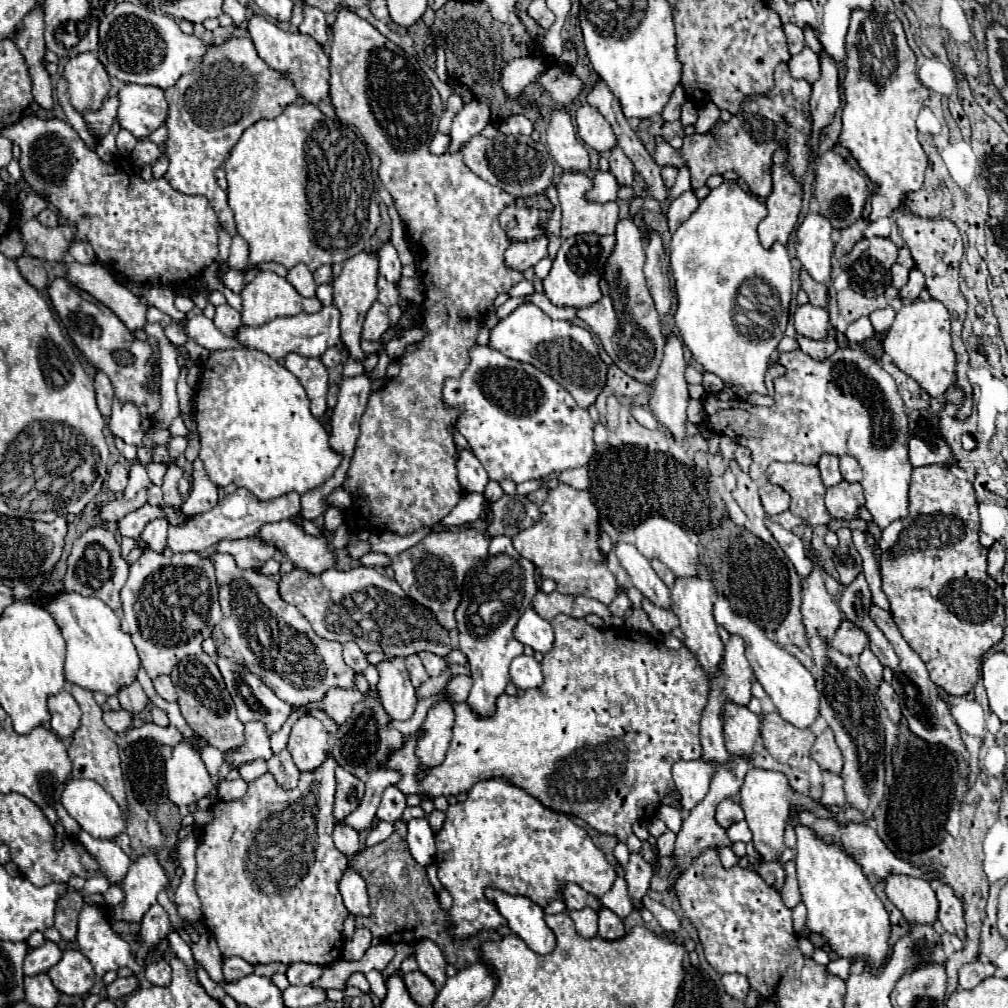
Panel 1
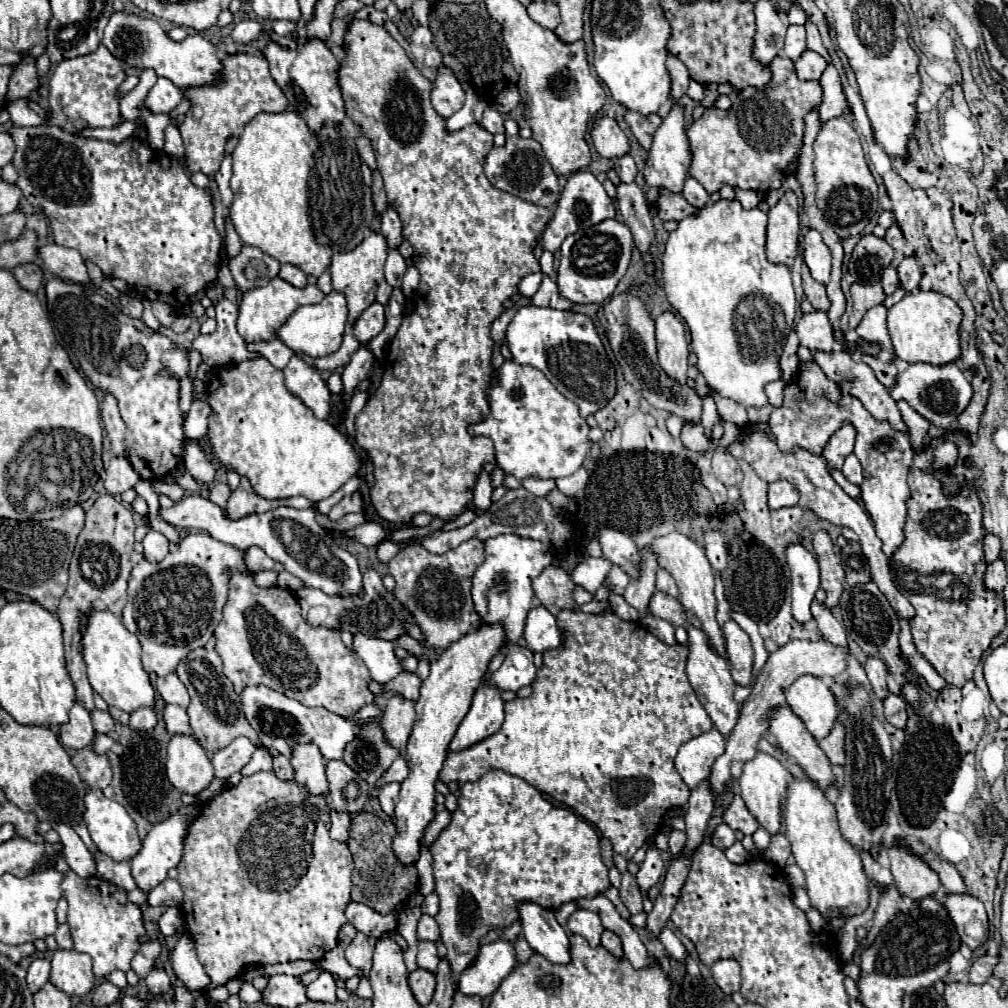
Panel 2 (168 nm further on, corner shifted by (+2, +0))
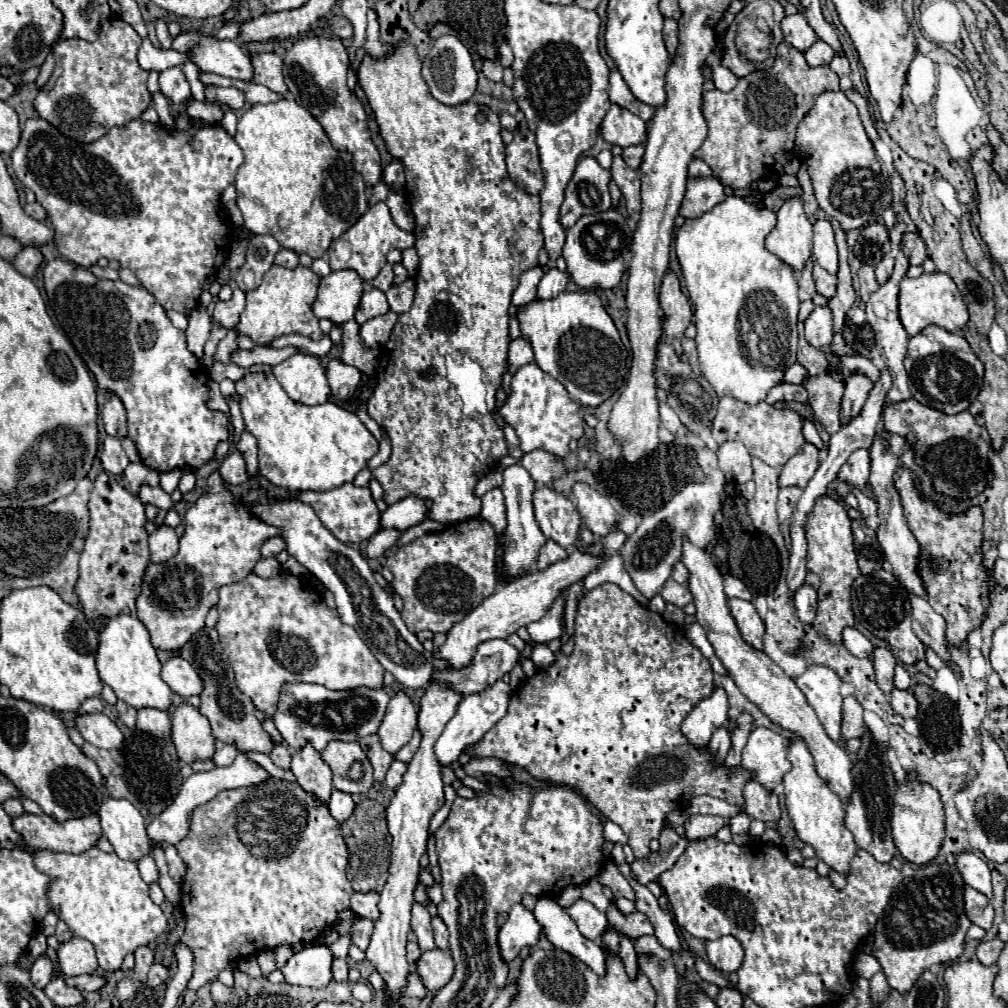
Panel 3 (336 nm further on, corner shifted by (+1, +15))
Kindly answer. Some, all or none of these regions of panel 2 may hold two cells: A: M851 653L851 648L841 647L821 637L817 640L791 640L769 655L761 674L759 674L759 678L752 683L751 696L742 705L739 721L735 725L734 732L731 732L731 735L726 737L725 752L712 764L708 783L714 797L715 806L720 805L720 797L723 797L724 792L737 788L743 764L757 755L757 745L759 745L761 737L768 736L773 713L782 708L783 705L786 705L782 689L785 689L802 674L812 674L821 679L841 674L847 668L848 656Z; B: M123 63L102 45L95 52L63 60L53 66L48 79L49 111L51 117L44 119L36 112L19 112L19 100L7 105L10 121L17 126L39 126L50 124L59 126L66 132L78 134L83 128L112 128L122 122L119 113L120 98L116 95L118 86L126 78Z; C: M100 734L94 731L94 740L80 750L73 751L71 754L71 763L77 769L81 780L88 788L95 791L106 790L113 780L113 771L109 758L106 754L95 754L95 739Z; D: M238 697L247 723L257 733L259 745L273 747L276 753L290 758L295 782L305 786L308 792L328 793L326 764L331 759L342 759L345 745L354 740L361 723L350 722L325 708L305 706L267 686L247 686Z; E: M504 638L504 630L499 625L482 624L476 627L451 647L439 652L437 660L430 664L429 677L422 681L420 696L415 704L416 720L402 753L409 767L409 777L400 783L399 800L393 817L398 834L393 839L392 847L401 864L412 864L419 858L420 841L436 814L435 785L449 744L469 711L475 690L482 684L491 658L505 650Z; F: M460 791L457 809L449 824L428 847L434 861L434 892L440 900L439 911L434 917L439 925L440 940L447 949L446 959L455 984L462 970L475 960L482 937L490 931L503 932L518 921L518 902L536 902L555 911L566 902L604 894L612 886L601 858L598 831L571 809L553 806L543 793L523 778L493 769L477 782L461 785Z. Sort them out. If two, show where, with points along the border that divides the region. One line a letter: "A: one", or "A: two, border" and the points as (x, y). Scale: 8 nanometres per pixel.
A: one
B: one
C: one
D: two, border (290, 757), (290, 750), (297, 743), (312, 741), (327, 760)
E: one
F: one

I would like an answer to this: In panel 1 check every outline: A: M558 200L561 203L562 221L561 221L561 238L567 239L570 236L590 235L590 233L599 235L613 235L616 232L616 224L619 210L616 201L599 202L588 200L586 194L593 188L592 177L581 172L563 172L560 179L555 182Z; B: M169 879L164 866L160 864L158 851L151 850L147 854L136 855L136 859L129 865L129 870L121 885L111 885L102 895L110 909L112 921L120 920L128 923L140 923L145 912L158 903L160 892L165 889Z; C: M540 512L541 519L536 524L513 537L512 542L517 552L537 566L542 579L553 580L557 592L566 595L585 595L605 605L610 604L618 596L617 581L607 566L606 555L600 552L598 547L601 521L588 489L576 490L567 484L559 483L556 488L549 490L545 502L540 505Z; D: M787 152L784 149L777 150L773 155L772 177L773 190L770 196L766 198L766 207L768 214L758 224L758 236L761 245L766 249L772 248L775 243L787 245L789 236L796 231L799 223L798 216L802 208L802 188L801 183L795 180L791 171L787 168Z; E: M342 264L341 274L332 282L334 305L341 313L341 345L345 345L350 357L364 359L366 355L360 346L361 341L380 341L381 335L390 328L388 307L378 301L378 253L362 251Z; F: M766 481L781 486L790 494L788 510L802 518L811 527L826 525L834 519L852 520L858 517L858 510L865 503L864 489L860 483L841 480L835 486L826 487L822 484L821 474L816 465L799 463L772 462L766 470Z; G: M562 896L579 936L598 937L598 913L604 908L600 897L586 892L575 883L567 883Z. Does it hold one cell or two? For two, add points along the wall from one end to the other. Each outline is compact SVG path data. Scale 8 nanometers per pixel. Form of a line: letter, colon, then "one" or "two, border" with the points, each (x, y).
A: one
B: two, border (120, 885), (119, 887), (124, 894), (124, 898), (120, 903), (109, 908)
C: one
D: one
E: two, border (377, 301), (366, 311), (360, 334), (362, 339)
F: two, border (827, 487), (823, 499), (826, 510), (832, 517)
G: two, border (568, 911), (570, 909), (590, 907), (597, 913)

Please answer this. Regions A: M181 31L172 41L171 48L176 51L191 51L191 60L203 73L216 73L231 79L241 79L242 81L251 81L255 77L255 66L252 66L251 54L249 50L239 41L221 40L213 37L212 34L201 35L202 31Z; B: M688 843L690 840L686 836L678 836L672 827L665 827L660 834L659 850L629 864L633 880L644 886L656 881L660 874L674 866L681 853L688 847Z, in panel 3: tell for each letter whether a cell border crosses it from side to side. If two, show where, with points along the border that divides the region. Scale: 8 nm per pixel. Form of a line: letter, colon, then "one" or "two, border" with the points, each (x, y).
A: one
B: one

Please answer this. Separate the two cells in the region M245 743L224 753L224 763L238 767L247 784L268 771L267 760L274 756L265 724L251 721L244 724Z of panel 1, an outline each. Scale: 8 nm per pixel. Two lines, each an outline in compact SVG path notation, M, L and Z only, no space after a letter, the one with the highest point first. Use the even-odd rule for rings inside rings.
M251 721L244 724L245 743L235 749L229 749L224 753L224 763L233 767L240 767L253 760L270 760L274 751L270 746L270 737L267 737L265 724Z
M265 759L253 760L253 762L248 762L248 764L243 764L243 766L238 767L239 774L247 784L265 774L268 771L268 765L266 764Z

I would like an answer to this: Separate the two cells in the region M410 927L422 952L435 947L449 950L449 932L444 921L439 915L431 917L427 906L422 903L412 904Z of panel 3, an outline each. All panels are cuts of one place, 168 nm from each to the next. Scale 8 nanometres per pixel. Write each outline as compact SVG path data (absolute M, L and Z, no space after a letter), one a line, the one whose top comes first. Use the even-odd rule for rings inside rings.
M419 902L412 904L410 927L417 938L416 944L419 945L422 952L436 947L432 932L431 916L427 906Z
M439 915L431 917L431 925L436 947L449 950L449 932L442 918Z

